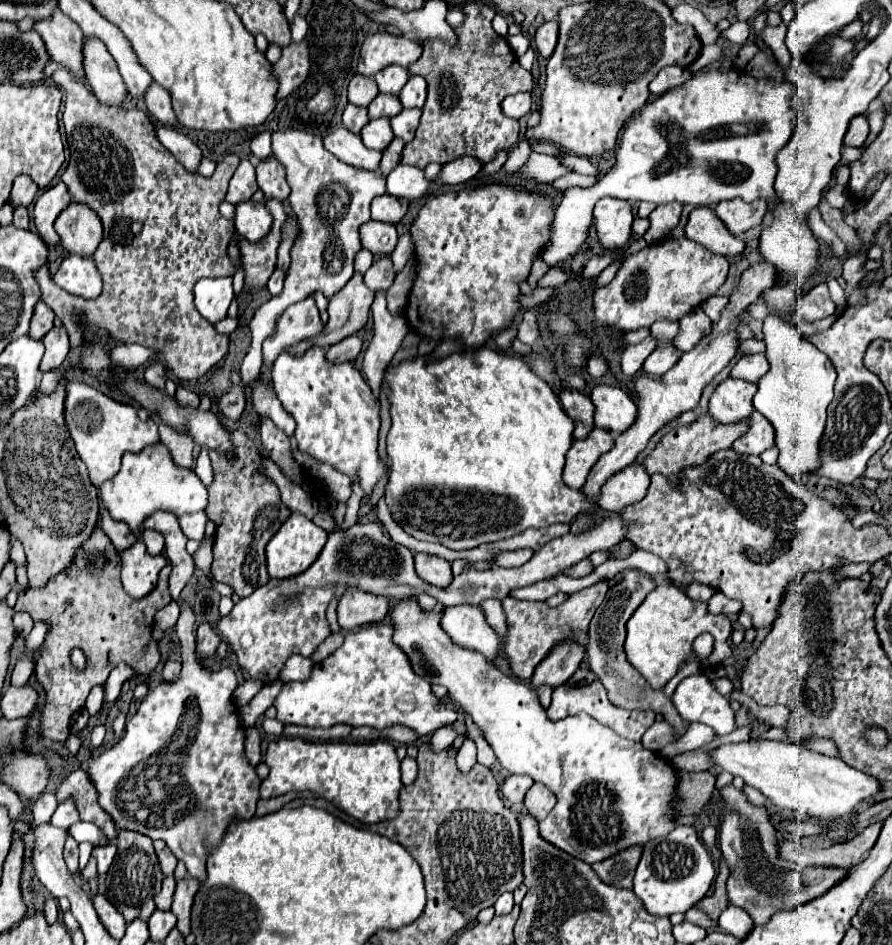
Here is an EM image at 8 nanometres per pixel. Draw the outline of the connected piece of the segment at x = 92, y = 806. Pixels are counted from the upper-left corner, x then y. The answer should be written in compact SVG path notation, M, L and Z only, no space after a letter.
M82 769L72 771L56 789L58 803L62 803L70 797L74 799L74 803L78 807L80 821L90 821L90 823L98 825L110 841L116 839L118 831L116 831L116 827L112 827L112 819L108 819L108 815L104 815L104 809L96 803L96 789L92 787L92 781L88 779L88 775Z

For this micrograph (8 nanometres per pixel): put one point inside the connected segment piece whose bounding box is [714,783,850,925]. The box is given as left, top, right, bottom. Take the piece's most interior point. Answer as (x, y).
(761, 883)

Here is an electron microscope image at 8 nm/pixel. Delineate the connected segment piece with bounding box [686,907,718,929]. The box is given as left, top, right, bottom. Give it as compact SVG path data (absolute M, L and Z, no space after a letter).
M692 907L692 909L686 913L686 919L688 919L690 923L694 923L694 925L704 927L704 929L714 929L714 927L718 925L718 921L710 919L702 909L696 909L696 907Z

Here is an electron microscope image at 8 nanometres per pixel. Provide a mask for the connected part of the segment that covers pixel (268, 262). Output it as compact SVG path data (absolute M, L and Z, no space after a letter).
M270 199L264 204L274 217L272 231L258 243L248 243L242 237L238 237L238 247L242 251L242 265L244 265L244 289L248 293L264 289L270 275L274 273L278 261L278 247L284 237L282 227L288 219L282 202Z

